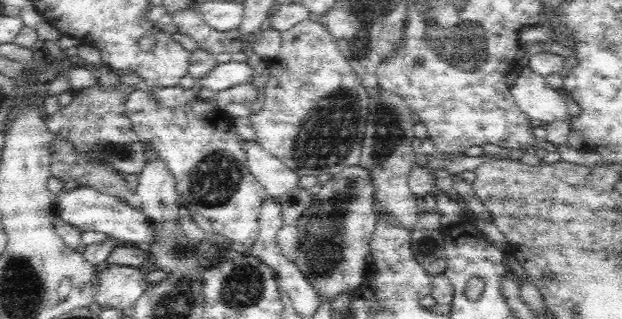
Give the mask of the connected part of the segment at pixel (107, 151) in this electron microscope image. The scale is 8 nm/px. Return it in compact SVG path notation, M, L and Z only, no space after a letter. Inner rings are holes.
M144 81L131 87L121 84L115 87L99 87L96 84L94 87L77 91L68 107L58 110L54 115L46 115L47 130L52 135L57 134L65 140L71 140L76 153L90 157L95 160L95 163L113 167L122 174L140 175L147 163L147 158L138 140L138 135L133 132L131 121L126 115L126 102L133 91L153 93L159 106L170 109L190 103L196 97L193 89L183 89L180 85L150 89L147 84L144 84Z

